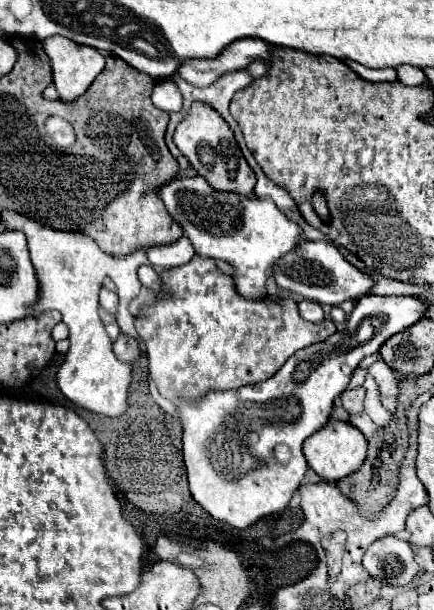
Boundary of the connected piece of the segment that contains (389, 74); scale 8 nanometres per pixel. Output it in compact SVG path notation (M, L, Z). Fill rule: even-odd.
M348 63L354 73L358 73L362 79L366 81L394 81L396 79L396 69L368 69L368 67L360 67L358 63Z

